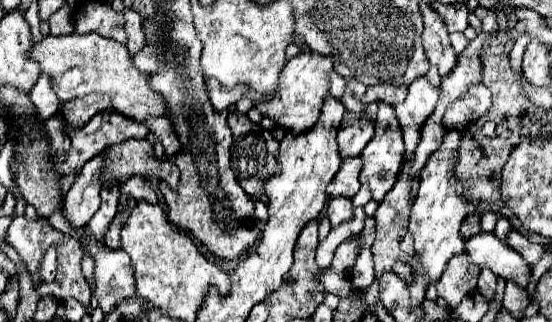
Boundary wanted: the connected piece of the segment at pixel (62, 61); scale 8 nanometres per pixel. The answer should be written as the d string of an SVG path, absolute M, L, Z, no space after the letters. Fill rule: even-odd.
M66 34L66 36L44 36L38 44L28 52L34 62L40 64L42 72L50 76L52 88L60 102L68 102L86 94L108 94L110 110L120 112L128 118L136 118L136 122L148 124L150 132L162 142L164 152L168 156L180 150L180 142L172 134L172 122L164 112L162 96L158 96L148 86L148 74L142 74L132 64L132 56L126 46L100 34ZM166 132L170 132L170 140L166 140Z

